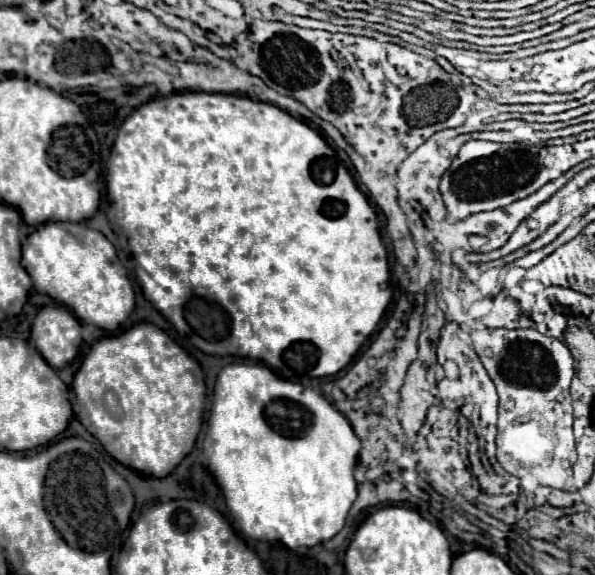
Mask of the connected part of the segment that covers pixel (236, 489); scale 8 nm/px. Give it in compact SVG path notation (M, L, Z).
M231 363L231 365L227 365L227 367L223 367L219 371L217 383L215 383L215 391L213 391L213 405L211 405L211 415L209 415L209 429L207 429L205 443L203 443L203 453L209 459L209 471L215 475L217 483L223 489L229 513L231 513L231 517L233 517L233 521L235 521L235 525L237 525L241 535L257 539L257 541L279 541L279 543L287 545L289 549L315 547L319 543L329 541L331 537L335 537L343 529L345 517L347 517L353 501L357 499L353 469L357 465L359 449L361 449L361 441L357 439L351 423L321 393L317 393L313 389L303 389L299 383L291 383L289 380L277 377L265 365Z

